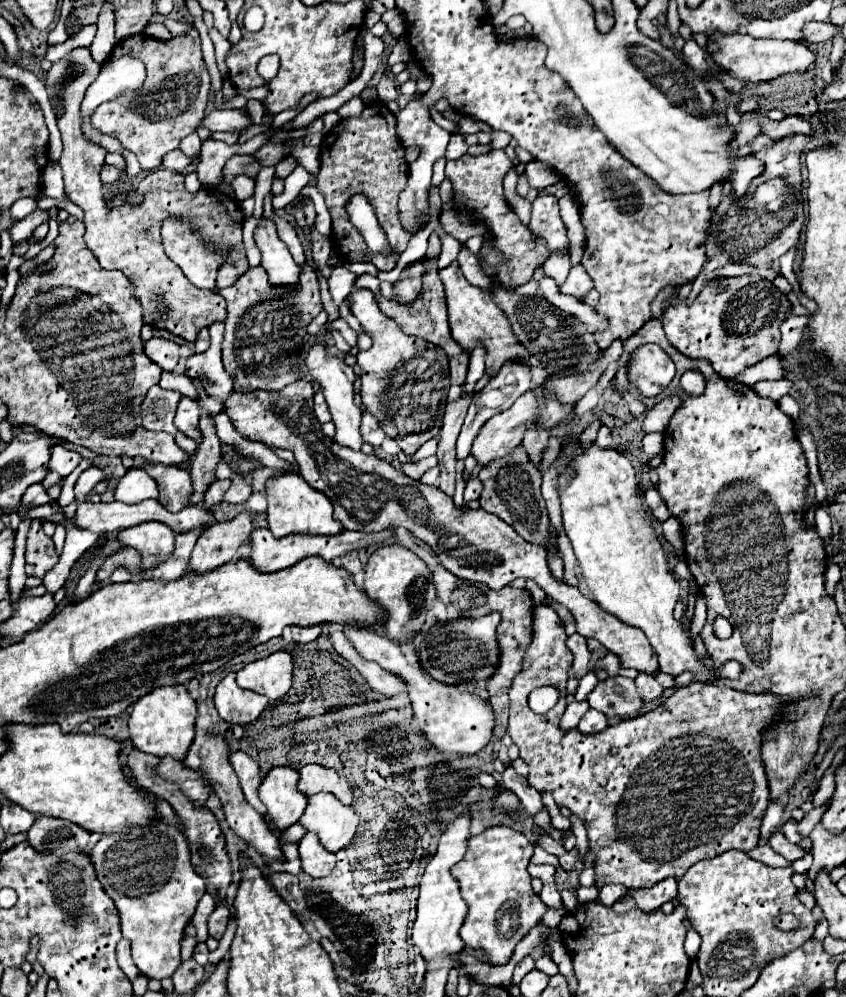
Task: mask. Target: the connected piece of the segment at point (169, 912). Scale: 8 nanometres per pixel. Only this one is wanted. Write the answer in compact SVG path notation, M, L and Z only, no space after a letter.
M153 818L147 826L135 826L129 832L103 834L89 852L89 860L105 894L115 902L123 938L131 942L139 972L155 980L173 976L181 964L179 948L185 926L205 894L205 882L191 866L191 850L183 832L165 818Z

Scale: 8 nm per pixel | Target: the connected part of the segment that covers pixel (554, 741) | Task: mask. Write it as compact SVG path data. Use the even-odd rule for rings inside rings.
M537 606L533 610L531 648L527 648L523 668L509 690L509 734L519 748L519 756L529 766L529 784L541 792L549 792L559 808L567 806L571 814L583 820L589 836L589 852L595 856L595 876L603 876L605 884L647 888L665 876L677 876L679 870L683 878L695 862L731 848L751 852L759 844L759 826L769 804L769 784L763 772L759 744L763 744L763 732L779 720L783 700L779 696L747 694L729 686L693 682L677 688L655 710L621 720L603 732L591 736L583 736L577 728L565 732L559 726L567 706L563 696L547 714L535 714L527 706L527 696L533 688L543 684L567 686L573 654L565 646L565 640L567 634L557 612L549 606Z

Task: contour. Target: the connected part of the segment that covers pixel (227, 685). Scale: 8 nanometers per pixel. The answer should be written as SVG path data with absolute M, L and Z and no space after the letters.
M227 674L215 688L215 708L229 724L247 724L259 718L267 706L267 696L243 690L235 684L235 674Z

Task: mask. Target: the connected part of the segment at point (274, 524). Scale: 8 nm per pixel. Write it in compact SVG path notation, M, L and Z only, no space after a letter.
M287 472L267 480L267 522L273 536L283 538L289 534L313 534L313 536L335 536L343 532L343 526L333 518L333 504L323 492L311 488L301 476Z

